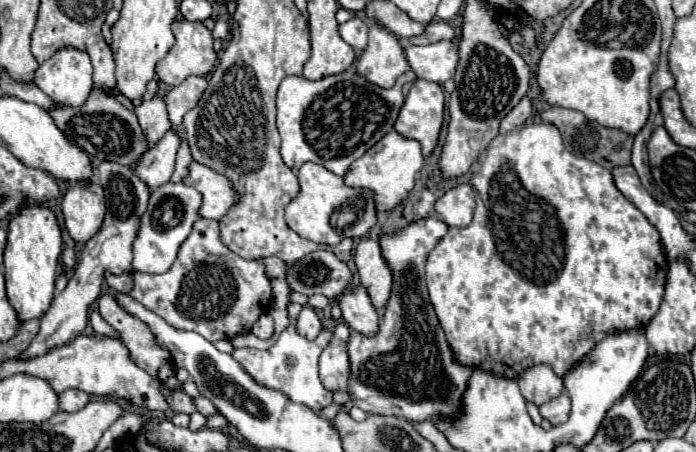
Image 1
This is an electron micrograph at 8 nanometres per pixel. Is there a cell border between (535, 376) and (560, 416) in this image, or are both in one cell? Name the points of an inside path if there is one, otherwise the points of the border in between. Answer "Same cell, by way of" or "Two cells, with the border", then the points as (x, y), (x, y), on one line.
Two cells, with the border (539, 406), (547, 403), (550, 399), (554, 399), (554, 397), (558, 397), (565, 390)

